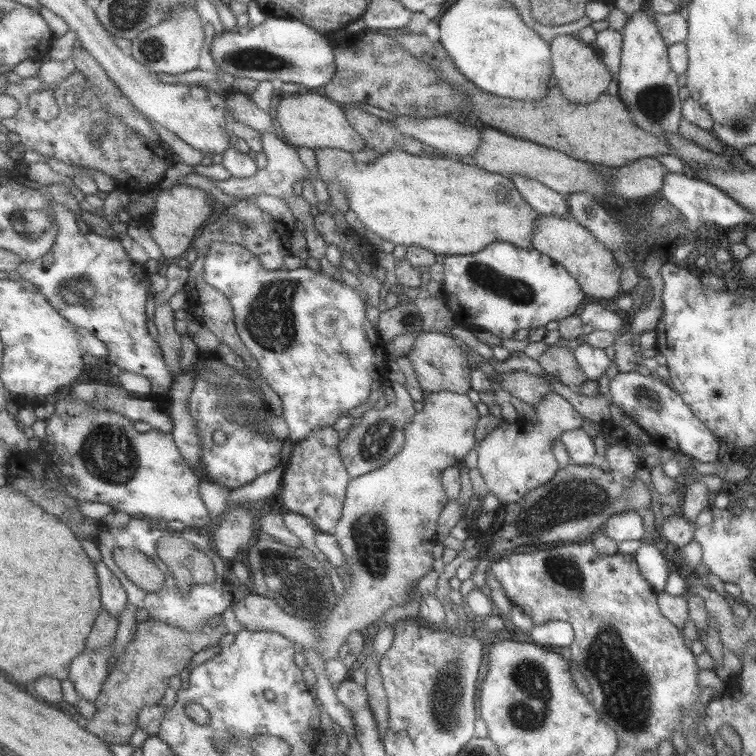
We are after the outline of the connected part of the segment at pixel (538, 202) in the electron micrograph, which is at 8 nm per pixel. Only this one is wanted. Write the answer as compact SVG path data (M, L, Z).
M503 174L513 182L514 188L526 200L526 203L539 214L551 214L565 218L568 216L569 205L565 196L542 186L532 178L525 178L521 174Z

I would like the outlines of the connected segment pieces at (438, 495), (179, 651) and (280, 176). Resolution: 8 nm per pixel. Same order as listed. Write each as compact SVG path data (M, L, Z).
M449 391L426 394L423 409L415 414L414 420L405 428L405 441L399 453L381 468L349 480L343 501L343 517L334 534L347 560L345 576L342 578L344 593L339 597L339 605L331 613L331 618L315 624L315 621L289 614L272 598L249 591L243 600L235 602L232 607L241 626L255 632L279 632L297 644L317 650L327 662L337 657L350 633L362 631L375 622L380 623L389 607L401 606L408 602L407 587L416 585L424 574L432 570L434 559L431 550L438 540L436 521L443 505L448 501L442 472L449 466L462 464L463 456L475 449L474 431L479 418L476 406L470 402L466 394Z
M215 617L204 631L199 632L184 632L181 627L156 622L152 618L137 622L135 639L127 647L125 656L111 669L95 702L96 712L91 719L83 722L84 725L110 744L129 744L133 738L131 734L139 729L137 718L141 716L141 710L162 702L167 688L171 687L171 676L177 676L181 670L187 669L199 650L219 645L225 634L224 625L217 625Z
M275 132L263 134L264 150L269 157L268 165L265 169L260 169L255 176L251 178L237 178L231 176L228 180L214 180L209 178L213 185L221 189L223 193L227 193L236 197L246 198L259 194L270 194L283 198L285 202L289 202L291 210L295 212L295 216L305 227L305 237L307 238L307 250L309 256L315 260L319 260L322 256L325 257L325 250L327 250L327 242L325 237L317 231L315 227L316 215L313 215L313 205L309 204L301 195L295 194L295 184L301 181L301 178L308 178L309 170L307 166L301 162L297 147L285 141L284 138L279 138Z

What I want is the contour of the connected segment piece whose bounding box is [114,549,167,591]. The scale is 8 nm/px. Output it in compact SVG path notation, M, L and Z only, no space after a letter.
M116 549L114 554L119 566L143 590L156 591L163 588L167 576L147 554L137 549Z

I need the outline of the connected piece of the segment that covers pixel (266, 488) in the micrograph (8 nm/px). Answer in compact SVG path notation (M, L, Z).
M279 464L273 470L261 474L251 484L233 489L229 495L232 506L243 502L257 503L258 500L270 499L281 491L287 465Z

